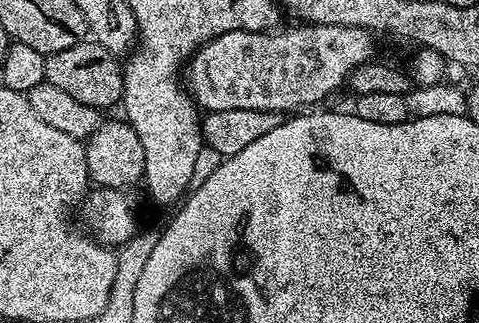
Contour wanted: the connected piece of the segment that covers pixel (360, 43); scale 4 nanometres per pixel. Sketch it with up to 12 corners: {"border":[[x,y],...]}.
{"border":[[364,27],[230,31],[185,67],[204,112],[295,113],[372,62]]}

